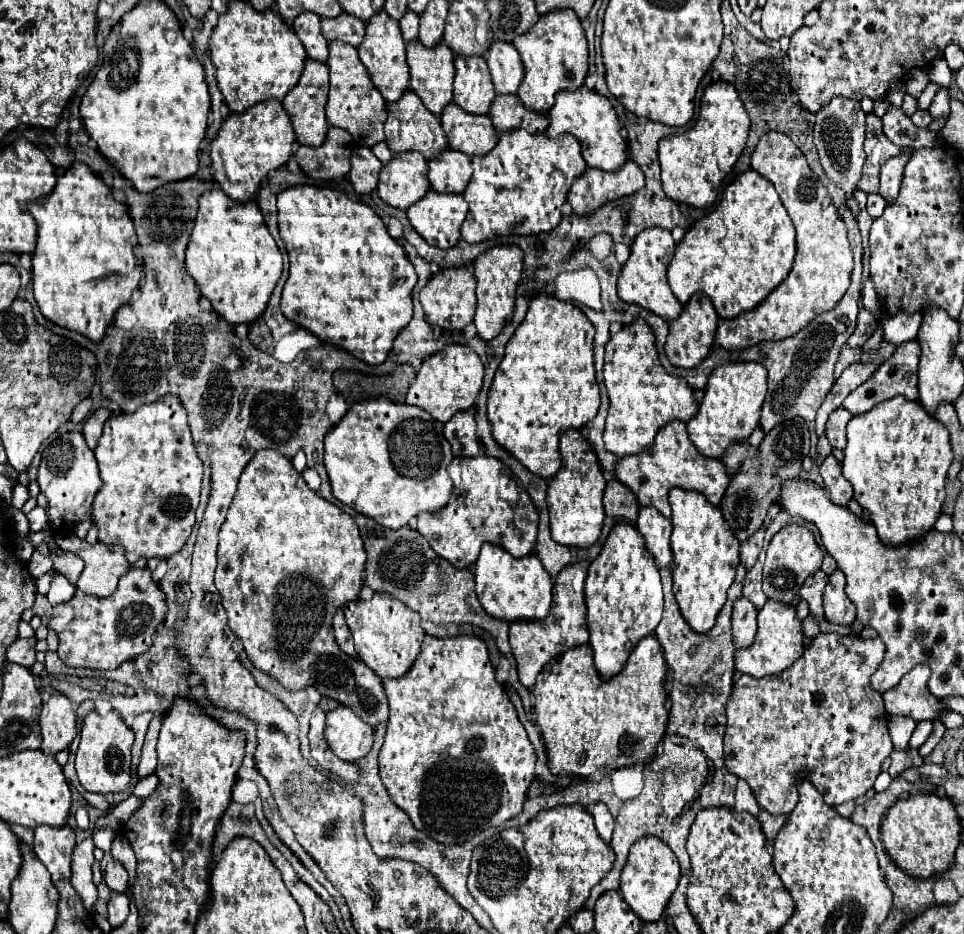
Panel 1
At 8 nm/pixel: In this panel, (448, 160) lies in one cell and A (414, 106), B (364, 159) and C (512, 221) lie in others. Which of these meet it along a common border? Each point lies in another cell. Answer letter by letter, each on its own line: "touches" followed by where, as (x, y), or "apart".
A: touches (437, 154)
B: apart
C: touches (471, 174)

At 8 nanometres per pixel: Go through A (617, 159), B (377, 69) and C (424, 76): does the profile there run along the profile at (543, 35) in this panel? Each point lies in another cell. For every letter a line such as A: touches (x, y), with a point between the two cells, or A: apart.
A: touches (561, 90)
B: apart
C: apart

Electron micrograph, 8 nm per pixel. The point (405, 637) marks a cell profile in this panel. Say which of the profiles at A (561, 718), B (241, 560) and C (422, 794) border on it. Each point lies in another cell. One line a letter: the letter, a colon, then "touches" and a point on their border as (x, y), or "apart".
A: apart
B: touches (369, 667)
C: touches (411, 664)

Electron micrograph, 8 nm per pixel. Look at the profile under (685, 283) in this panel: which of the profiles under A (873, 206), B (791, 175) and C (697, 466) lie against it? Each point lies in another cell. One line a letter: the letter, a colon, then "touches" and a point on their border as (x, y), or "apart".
A: apart
B: touches (795, 243)
C: apart

